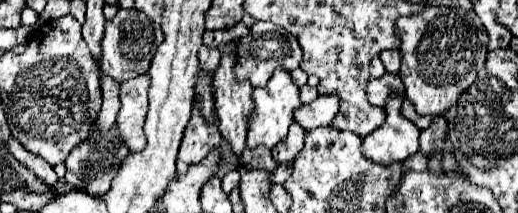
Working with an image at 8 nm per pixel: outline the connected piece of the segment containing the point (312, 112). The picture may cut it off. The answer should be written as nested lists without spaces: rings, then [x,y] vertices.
[[[330,93],[330,95],[320,95],[316,101],[312,101],[310,105],[302,105],[294,111],[294,121],[304,127],[306,131],[322,127],[322,125],[330,125],[332,119],[338,113],[338,103],[340,97],[338,93]]]

